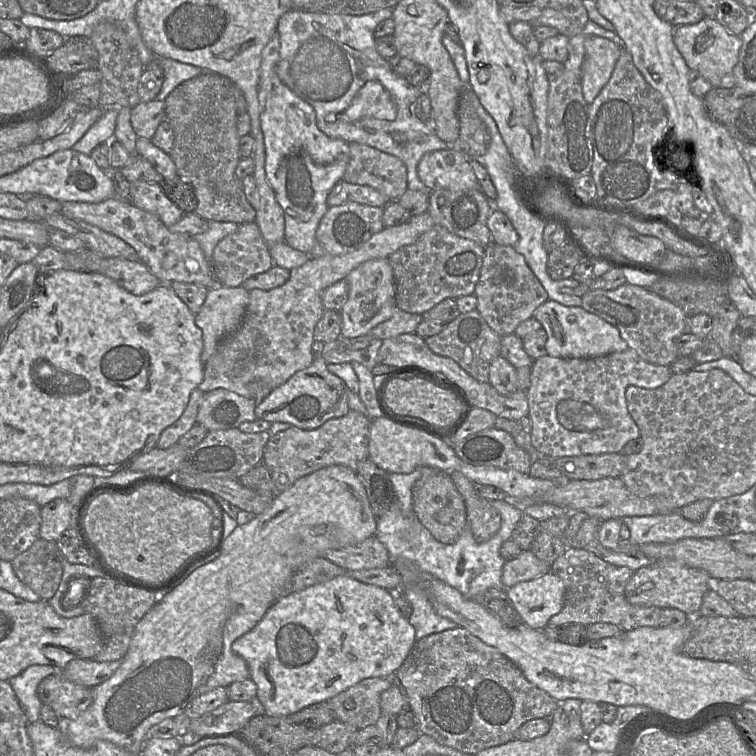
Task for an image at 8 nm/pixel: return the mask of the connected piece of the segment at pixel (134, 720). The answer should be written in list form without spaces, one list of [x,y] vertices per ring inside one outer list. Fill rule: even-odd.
[[[332,465],[319,469],[309,475],[296,480],[287,490],[279,493],[272,504],[261,514],[247,524],[238,525],[236,529],[225,538],[220,554],[212,562],[197,567],[179,586],[168,591],[166,596],[157,602],[140,620],[132,635],[128,651],[121,660],[119,668],[105,682],[93,688],[92,704],[74,720],[62,720],[61,729],[65,739],[71,745],[89,749],[98,741],[104,740],[119,746],[132,754],[141,754],[144,743],[149,737],[149,729],[167,718],[175,717],[187,712],[192,701],[217,687],[229,687],[234,682],[244,681],[250,678],[250,670],[247,662],[232,651],[233,642],[248,633],[257,625],[269,608],[281,597],[281,591],[292,574],[300,567],[314,558],[324,557],[329,550],[340,549],[346,546],[356,545],[367,538],[374,536],[376,531],[376,517],[374,516],[366,490],[360,481],[356,470],[343,465]]]

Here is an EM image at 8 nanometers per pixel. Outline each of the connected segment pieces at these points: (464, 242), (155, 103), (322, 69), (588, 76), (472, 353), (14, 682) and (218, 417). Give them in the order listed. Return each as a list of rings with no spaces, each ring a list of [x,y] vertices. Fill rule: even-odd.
[[[435,225],[414,243],[401,247],[388,258],[394,271],[396,306],[421,315],[446,298],[473,295],[483,255],[484,248],[474,241]]]
[[[153,99],[131,108],[131,125],[137,137],[151,140],[164,117],[164,101]]]
[[[383,8],[376,12],[372,12],[364,15],[348,15],[348,14],[328,14],[318,13],[306,10],[291,10],[284,13],[278,20],[277,33],[280,36],[280,52],[279,61],[276,65],[276,73],[280,80],[300,99],[308,103],[313,107],[316,114],[316,125],[318,129],[330,138],[341,139],[349,143],[359,143],[376,148],[382,152],[393,155],[399,158],[406,166],[407,169],[407,187],[410,190],[417,191],[430,191],[422,183],[417,174],[417,166],[422,156],[428,152],[437,150],[443,150],[449,147],[447,143],[442,141],[435,133],[431,124],[419,121],[415,119],[409,110],[409,105],[417,101],[420,94],[424,91],[422,88],[418,88],[409,84],[406,78],[396,75],[389,63],[388,59],[381,57],[375,46],[376,38],[374,37],[374,30],[376,26],[383,20],[391,18],[393,8]]]
[[[595,35],[585,36],[584,48],[580,82],[583,97],[590,104],[609,81],[621,48],[613,41]]]
[[[476,309],[460,313],[453,321],[445,324],[440,333],[424,340],[433,353],[453,359],[469,375],[482,383],[489,382],[490,365],[500,355],[501,337],[489,327]]]
[[[31,665],[19,675],[8,680],[29,723],[40,720],[43,704],[37,694],[38,685],[44,678],[58,672],[59,669],[54,666]]]
[[[218,388],[204,394],[197,414],[197,424],[208,431],[238,428],[241,423],[255,421],[258,401]]]

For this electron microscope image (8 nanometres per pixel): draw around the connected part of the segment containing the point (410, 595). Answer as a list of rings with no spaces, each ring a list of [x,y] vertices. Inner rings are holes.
[[[409,586],[404,588],[404,593],[412,606],[412,614],[408,621],[415,629],[416,641],[428,635],[458,627],[455,622],[436,613],[422,587]]]

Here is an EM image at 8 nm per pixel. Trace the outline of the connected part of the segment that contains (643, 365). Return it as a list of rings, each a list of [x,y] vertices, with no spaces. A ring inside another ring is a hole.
[[[628,349],[624,352],[615,352],[606,356],[597,358],[579,358],[579,359],[563,359],[555,358],[549,355],[542,356],[534,360],[532,365],[532,373],[530,377],[530,386],[526,391],[529,413],[528,417],[532,423],[532,430],[529,433],[531,444],[539,451],[542,457],[537,458],[550,458],[557,459],[563,456],[578,456],[585,454],[609,454],[609,453],[620,453],[623,447],[629,441],[635,440],[640,437],[640,431],[628,412],[626,403],[626,390],[630,386],[637,386],[645,389],[656,389],[664,385],[673,375],[670,366],[659,366],[650,364],[644,361],[636,351]]]

